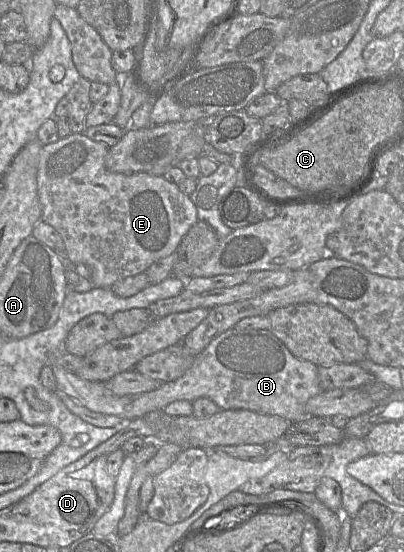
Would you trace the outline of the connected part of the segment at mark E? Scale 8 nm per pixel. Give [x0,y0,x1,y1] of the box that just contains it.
[37,133,198,288]

